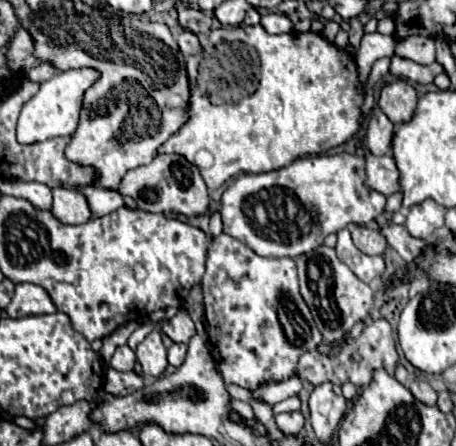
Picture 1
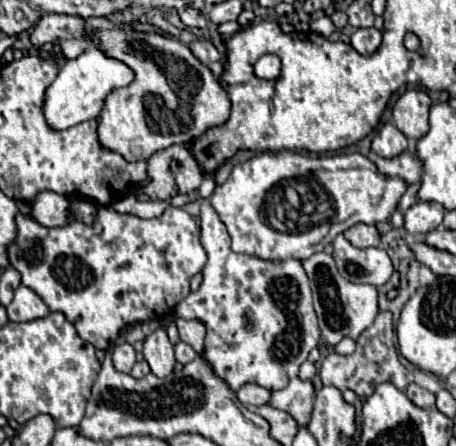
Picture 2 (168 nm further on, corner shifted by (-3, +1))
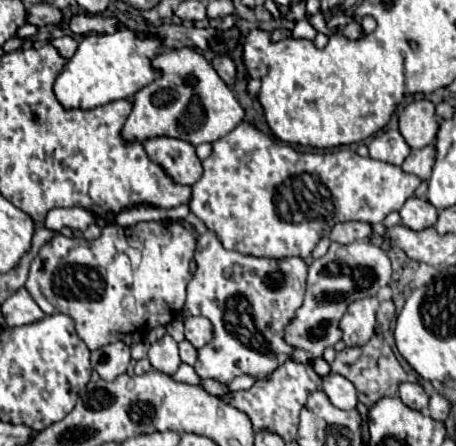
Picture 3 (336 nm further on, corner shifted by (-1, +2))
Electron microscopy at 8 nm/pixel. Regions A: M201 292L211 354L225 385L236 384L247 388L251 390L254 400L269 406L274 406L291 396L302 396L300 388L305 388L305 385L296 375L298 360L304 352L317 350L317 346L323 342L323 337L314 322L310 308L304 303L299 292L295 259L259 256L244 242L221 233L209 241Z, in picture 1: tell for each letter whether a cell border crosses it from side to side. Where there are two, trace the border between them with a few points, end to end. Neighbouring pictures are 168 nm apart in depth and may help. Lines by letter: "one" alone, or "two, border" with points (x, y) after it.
A: two, border (295, 375), (282, 380), (272, 379), (264, 381), (251, 390)

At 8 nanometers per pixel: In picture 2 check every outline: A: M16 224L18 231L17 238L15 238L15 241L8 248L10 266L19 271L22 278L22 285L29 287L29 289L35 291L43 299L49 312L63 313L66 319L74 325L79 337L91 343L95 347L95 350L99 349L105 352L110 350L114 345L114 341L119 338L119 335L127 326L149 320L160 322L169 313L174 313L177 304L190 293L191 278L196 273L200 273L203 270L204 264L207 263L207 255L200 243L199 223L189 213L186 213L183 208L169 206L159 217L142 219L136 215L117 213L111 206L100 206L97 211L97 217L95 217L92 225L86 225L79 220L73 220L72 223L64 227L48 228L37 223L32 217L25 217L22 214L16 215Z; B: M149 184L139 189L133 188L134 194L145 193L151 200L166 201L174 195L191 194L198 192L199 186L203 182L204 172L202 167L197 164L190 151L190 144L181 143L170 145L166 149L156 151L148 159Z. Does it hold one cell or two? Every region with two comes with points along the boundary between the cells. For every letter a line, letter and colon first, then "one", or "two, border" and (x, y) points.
A: one
B: one

